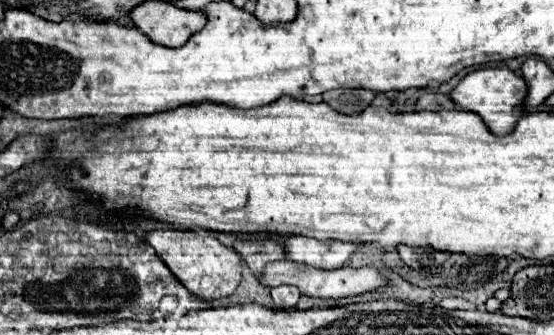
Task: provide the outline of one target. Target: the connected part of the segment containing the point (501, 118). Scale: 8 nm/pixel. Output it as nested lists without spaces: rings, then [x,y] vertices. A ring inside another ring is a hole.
[[[484,67],[468,73],[450,93],[450,97],[462,111],[478,113],[494,135],[508,135],[510,129],[518,125],[518,119],[526,113],[524,107],[526,91],[528,91],[526,81],[508,67]]]

